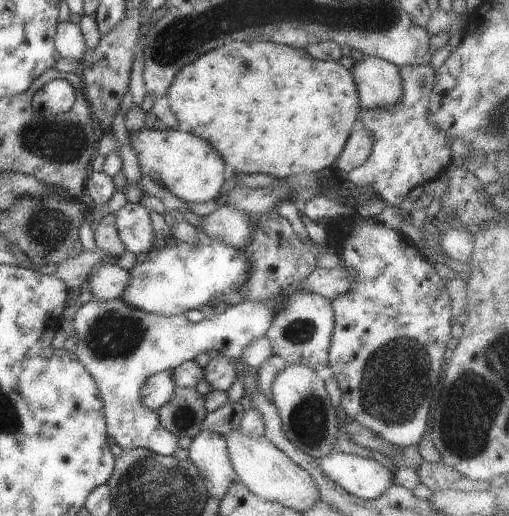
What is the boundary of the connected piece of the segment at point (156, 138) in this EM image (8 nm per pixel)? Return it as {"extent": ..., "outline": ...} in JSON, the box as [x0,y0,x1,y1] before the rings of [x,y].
{"extent":[129,126,228,203],"outline":[[[161,126],[129,133],[131,145],[138,156],[142,176],[149,176],[161,187],[183,202],[205,203],[217,200],[228,178],[228,169],[213,146],[193,134]]]}

